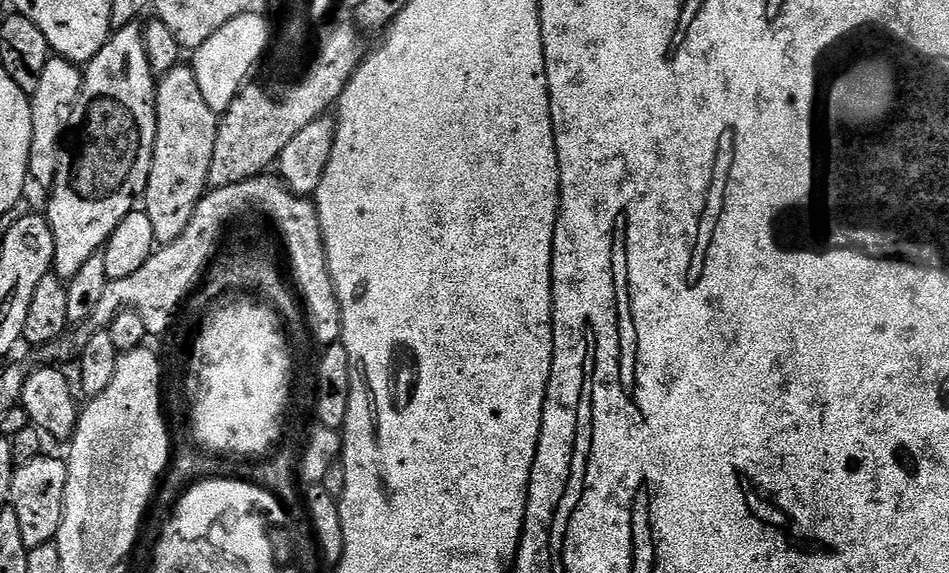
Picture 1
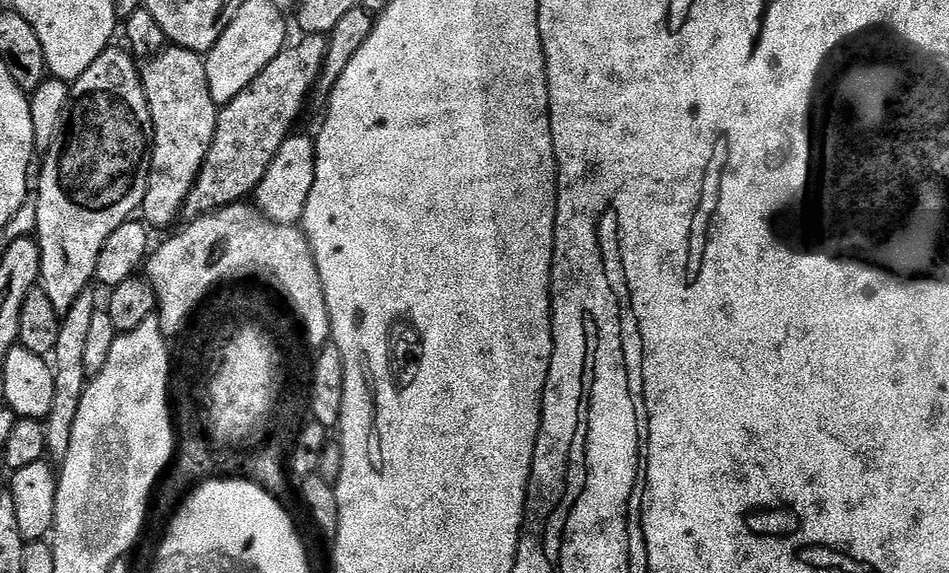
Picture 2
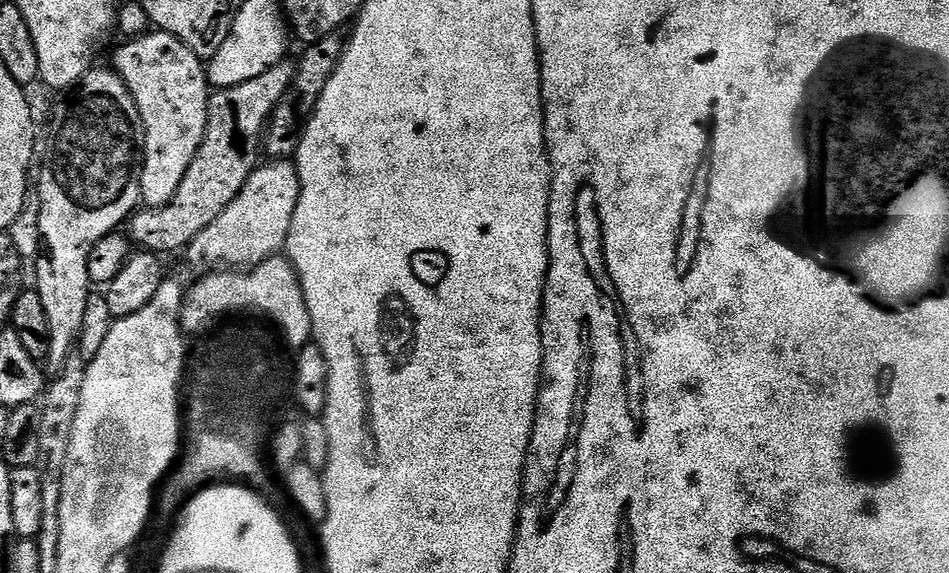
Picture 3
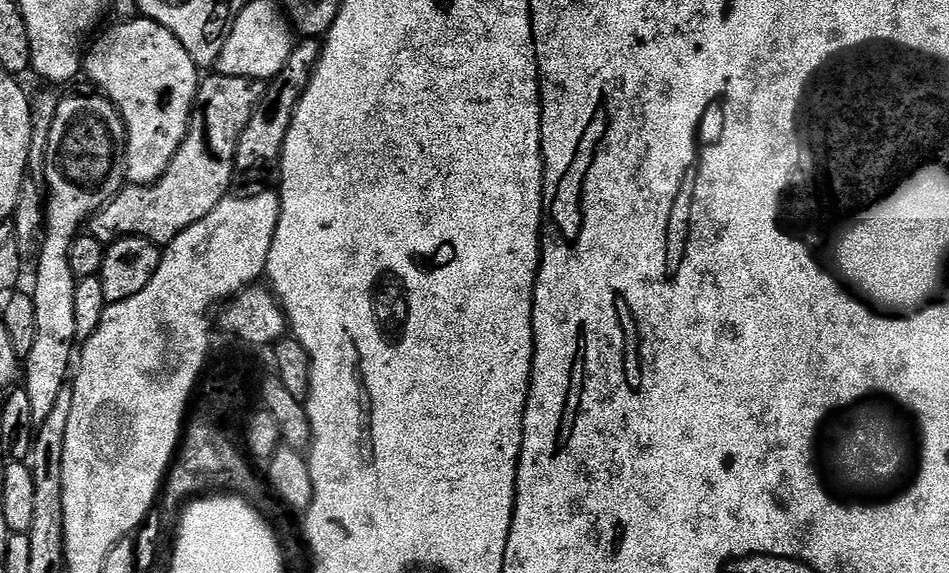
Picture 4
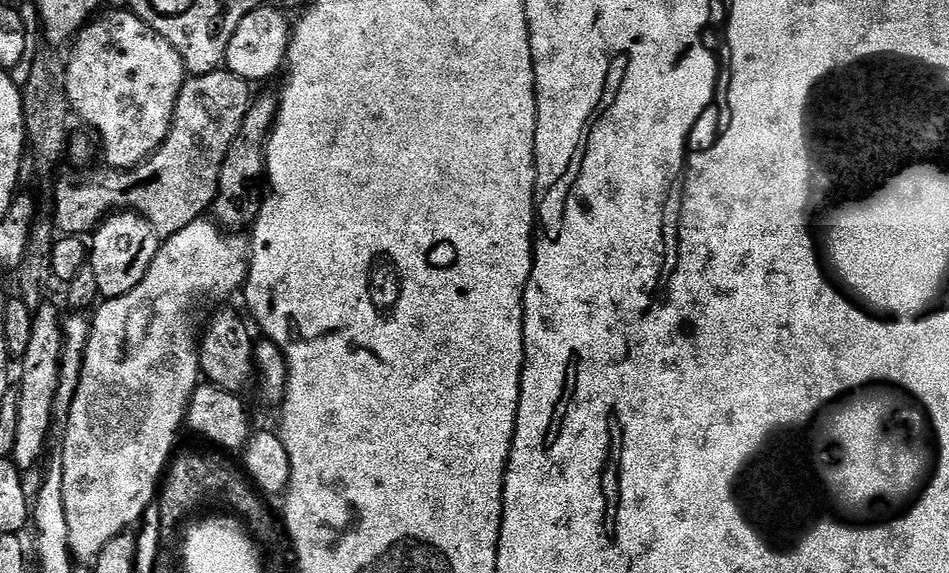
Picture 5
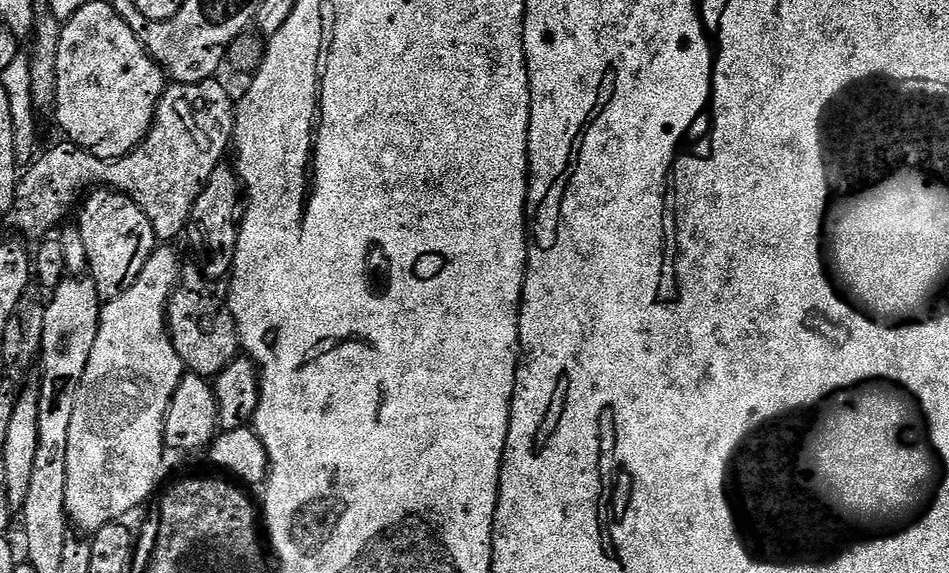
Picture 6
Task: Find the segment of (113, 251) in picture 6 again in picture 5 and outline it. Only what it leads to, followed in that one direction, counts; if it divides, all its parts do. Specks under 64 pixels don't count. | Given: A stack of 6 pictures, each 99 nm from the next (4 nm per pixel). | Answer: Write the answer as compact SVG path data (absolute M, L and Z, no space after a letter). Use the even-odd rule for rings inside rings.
M121 210L107 217L90 236L90 267L94 270L94 279L98 282L101 297L104 300L113 300L122 294L130 294L130 290L134 290L134 286L138 286L138 282L142 282L142 278L146 278L146 274L150 270L150 262L154 262L161 243L161 236L157 234L154 226L145 216Z

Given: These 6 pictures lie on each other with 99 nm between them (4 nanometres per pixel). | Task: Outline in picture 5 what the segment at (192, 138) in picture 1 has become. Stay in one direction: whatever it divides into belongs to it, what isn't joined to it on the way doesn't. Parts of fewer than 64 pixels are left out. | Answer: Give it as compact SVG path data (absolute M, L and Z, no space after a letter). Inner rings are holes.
M108 10L88 21L71 45L72 57L67 57L66 90L69 106L76 116L98 137L102 160L109 169L137 168L156 152L174 118L178 94L186 79L186 69L178 50L159 36L151 26L127 10Z

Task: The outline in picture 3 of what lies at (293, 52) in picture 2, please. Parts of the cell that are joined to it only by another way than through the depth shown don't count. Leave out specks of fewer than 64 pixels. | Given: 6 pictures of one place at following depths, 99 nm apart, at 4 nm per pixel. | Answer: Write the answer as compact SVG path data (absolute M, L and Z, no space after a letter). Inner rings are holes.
M281 62L256 78L229 88L217 88L208 98L208 121L202 146L194 154L178 190L163 208L141 207L132 213L126 232L133 245L157 254L187 249L195 238L242 190L257 167L256 148L261 147L268 119L292 84L293 65Z

